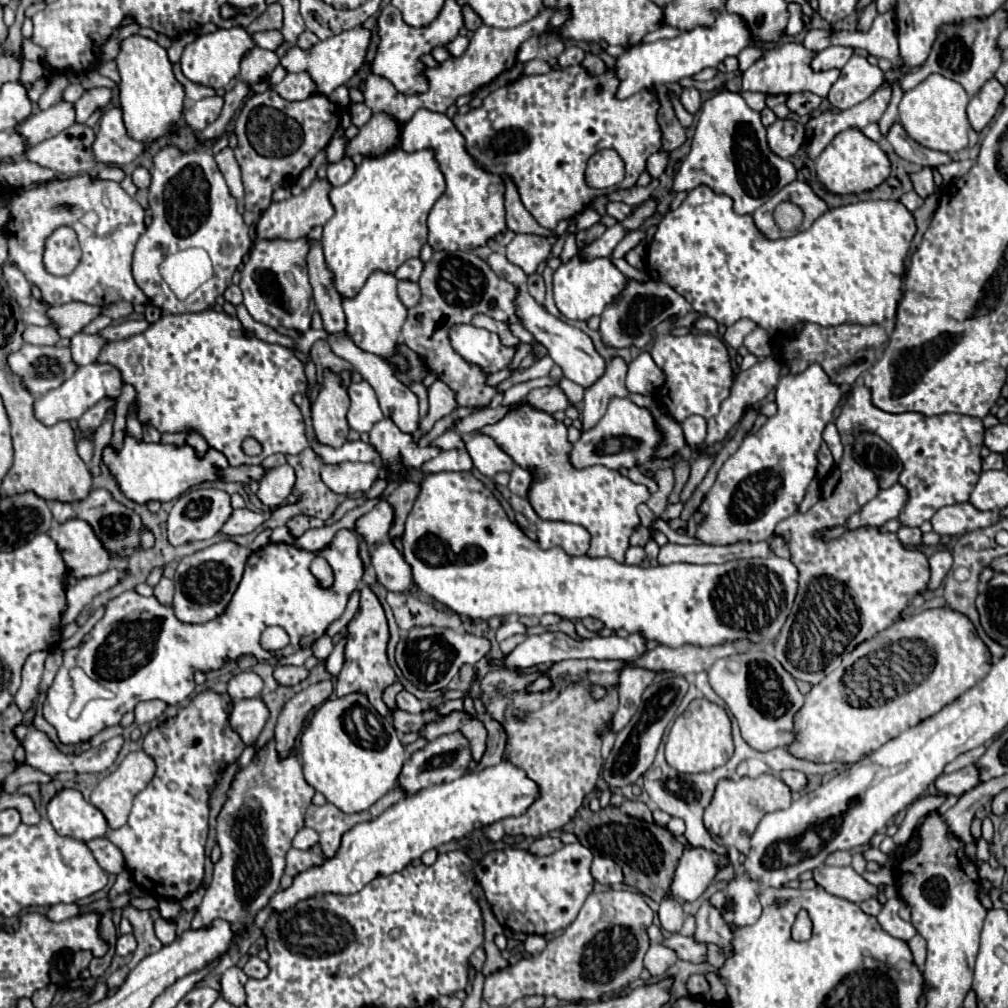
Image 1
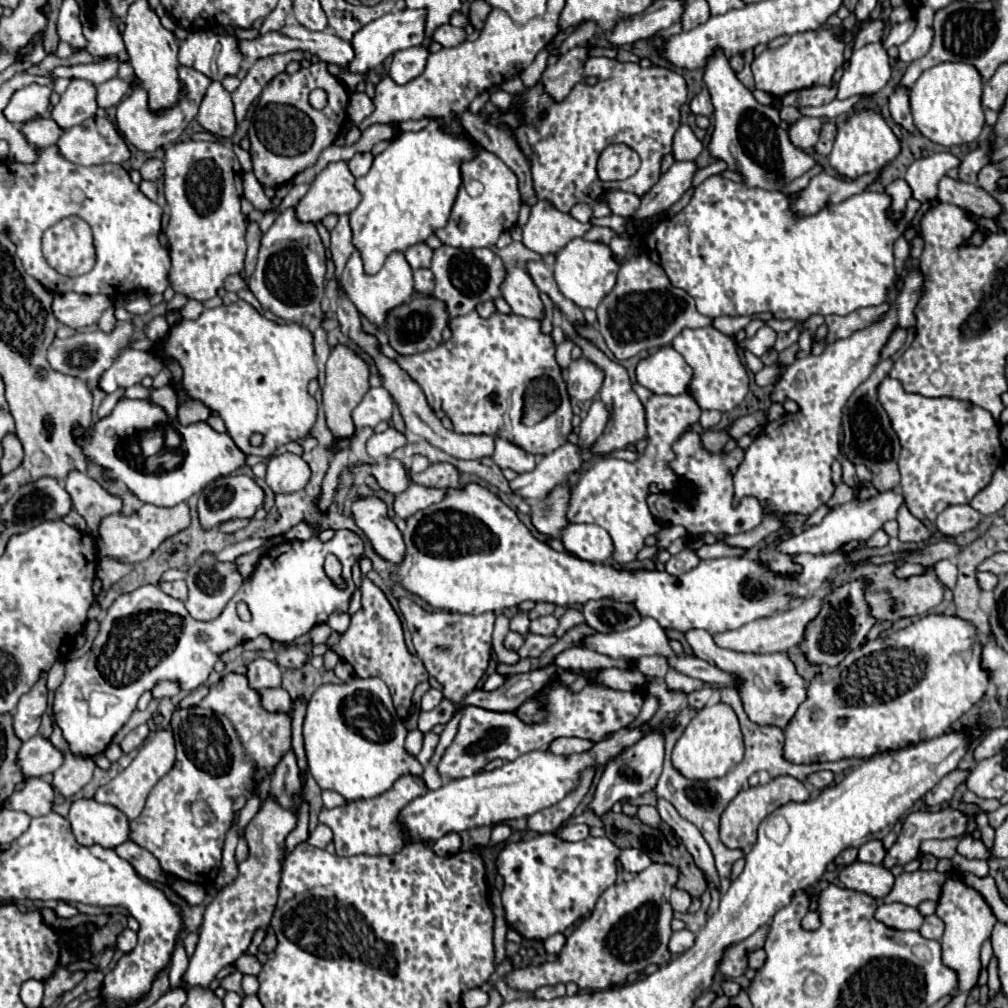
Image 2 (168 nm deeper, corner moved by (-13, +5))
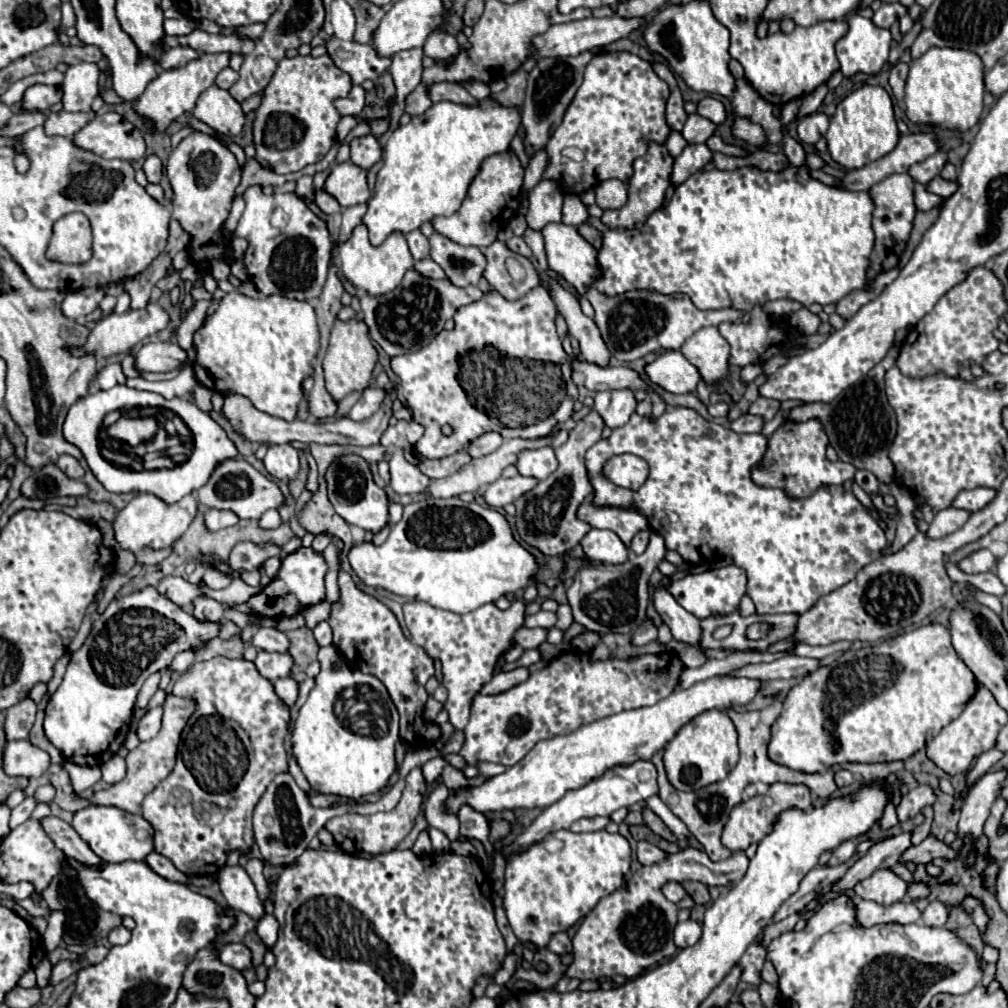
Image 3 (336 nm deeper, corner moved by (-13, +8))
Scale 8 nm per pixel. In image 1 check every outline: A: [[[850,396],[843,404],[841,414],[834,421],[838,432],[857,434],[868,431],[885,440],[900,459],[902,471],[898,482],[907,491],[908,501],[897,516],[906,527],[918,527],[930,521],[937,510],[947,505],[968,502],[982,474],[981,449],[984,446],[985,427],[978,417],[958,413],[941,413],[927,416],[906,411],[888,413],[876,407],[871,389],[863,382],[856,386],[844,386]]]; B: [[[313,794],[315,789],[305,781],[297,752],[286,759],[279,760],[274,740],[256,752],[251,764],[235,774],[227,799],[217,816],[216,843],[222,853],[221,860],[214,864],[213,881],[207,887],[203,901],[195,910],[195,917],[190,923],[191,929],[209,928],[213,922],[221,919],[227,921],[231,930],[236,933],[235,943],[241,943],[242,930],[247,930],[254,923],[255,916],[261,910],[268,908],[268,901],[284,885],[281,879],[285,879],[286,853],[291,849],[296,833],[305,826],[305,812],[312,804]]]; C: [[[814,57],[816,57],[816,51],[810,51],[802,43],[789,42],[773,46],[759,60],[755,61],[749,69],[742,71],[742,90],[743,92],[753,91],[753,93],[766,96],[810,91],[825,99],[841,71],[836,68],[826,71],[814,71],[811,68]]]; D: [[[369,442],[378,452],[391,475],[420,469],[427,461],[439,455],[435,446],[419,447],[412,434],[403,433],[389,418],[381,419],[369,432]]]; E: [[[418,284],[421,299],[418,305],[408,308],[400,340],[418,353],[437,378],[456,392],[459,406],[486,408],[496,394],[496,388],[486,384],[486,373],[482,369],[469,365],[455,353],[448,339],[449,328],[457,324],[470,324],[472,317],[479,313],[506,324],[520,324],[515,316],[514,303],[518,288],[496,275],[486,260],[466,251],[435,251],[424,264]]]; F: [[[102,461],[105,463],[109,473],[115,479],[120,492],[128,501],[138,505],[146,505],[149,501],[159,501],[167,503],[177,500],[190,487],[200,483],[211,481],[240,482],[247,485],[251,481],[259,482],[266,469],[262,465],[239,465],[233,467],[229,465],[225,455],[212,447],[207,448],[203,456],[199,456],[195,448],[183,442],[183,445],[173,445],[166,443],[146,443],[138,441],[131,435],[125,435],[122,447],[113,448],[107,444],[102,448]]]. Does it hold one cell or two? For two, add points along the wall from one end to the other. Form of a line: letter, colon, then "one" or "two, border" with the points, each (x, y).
A: one
B: one
C: one
D: one
E: one
F: one

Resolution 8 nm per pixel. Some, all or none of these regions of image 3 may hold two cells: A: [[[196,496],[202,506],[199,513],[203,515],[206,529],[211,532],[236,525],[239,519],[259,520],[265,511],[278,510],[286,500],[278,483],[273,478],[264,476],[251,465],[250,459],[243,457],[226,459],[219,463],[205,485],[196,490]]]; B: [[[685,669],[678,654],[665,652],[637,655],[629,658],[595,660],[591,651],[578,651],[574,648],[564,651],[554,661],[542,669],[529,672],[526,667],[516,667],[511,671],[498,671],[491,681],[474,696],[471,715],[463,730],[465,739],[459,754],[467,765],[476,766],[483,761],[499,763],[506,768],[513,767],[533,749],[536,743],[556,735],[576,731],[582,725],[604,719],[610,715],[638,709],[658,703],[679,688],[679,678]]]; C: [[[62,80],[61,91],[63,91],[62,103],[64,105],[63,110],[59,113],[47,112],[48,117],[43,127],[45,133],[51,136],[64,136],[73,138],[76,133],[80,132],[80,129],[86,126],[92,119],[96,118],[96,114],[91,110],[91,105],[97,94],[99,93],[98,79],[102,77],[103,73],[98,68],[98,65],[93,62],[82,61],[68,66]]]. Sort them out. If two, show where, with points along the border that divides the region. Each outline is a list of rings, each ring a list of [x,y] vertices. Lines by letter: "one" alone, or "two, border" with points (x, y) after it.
A: two, border (202, 506), (229, 509), (239, 518)
B: two, border (530, 672), (524, 680), (506, 690), (491, 694), (480, 693)
C: two, border (62, 110), (76, 111), (90, 110)

